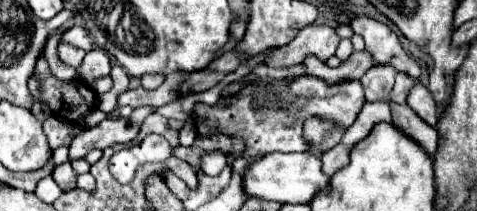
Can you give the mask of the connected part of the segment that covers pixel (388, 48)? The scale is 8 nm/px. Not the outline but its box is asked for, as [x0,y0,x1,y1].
[352,16,422,78]

